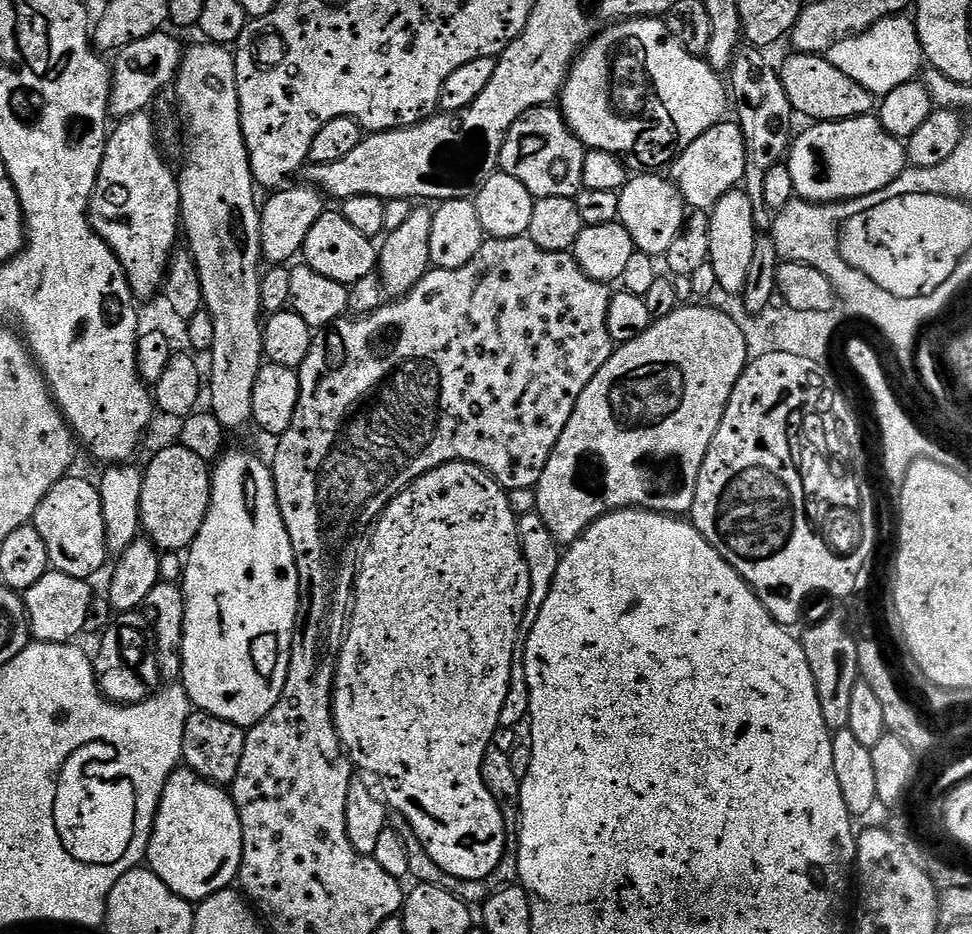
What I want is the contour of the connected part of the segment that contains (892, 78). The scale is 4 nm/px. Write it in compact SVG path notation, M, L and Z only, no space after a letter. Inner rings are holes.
M904 14L879 20L862 35L851 36L836 43L828 49L826 58L848 78L858 82L863 89L878 98L890 93L903 82L915 79L924 60L915 23L911 17Z

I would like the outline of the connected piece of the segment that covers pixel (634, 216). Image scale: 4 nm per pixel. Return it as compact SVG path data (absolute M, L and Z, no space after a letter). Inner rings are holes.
M636 174L620 189L619 223L630 230L630 238L634 238L637 253L645 252L648 256L664 258L674 238L683 230L686 205L682 194L664 174Z

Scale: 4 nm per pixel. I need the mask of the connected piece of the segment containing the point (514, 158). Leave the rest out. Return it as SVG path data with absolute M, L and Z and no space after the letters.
M559 107L532 108L510 126L500 151L499 171L518 178L534 198L574 198L584 187L582 162L585 151L584 143L568 129Z

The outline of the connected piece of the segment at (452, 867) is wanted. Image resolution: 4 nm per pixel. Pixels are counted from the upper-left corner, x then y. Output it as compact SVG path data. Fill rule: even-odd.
M455 460L422 474L410 487L403 488L385 506L363 549L354 581L350 619L336 662L336 686L332 690L332 717L348 759L359 771L361 768L364 772L373 772L378 779L384 780L382 796L387 807L395 815L406 818L418 842L422 842L426 854L430 854L430 858L442 866L446 875L455 879L457 876L466 882L483 882L496 869L504 853L504 815L500 813L499 803L492 797L487 782L482 778L482 758L486 750L493 747L495 740L492 739L498 733L498 717L508 693L512 661L518 656L520 623L530 598L530 570L522 554L517 519L518 514L512 508L509 493L490 473L476 464ZM396 740L424 740L424 752L404 752L404 756L396 756Z

